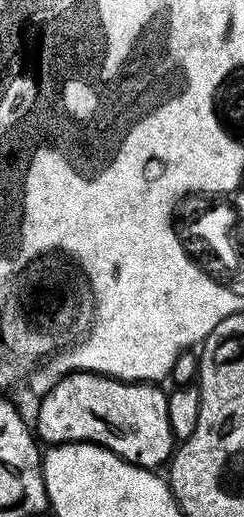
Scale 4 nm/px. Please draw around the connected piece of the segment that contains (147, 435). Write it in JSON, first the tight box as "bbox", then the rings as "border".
{"bbox":[33,371,177,469],"border":[[[72,371],[58,379],[53,389],[46,391],[38,400],[39,412],[35,415],[35,423],[33,419],[33,427],[44,444],[96,443],[133,465],[159,469],[170,460],[177,446],[169,425],[167,396],[166,390],[154,387],[151,381],[124,381],[110,375],[100,375],[98,371]]]}

